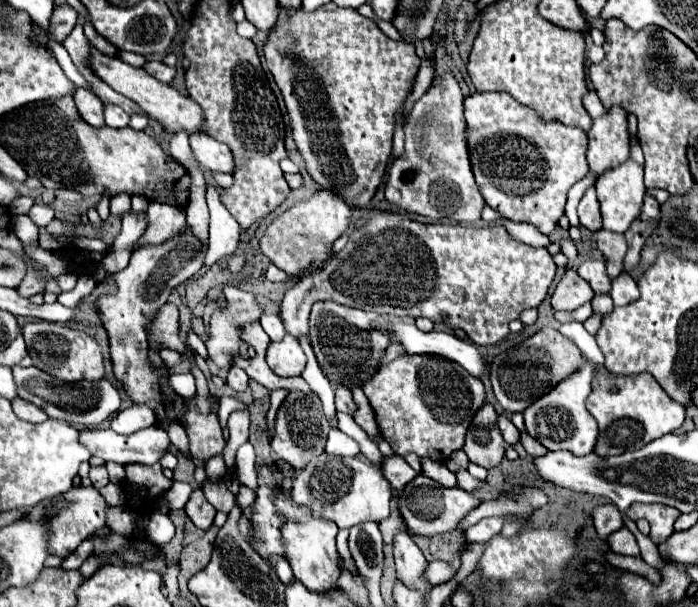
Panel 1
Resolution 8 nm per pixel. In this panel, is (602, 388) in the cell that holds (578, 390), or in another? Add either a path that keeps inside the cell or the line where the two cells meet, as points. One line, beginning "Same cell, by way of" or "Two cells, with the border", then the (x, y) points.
Two cells, with the border (594, 452), (597, 437), (599, 436), (599, 428), (596, 419), (589, 413), (586, 402), (592, 393), (592, 384), (596, 374), (603, 367)

